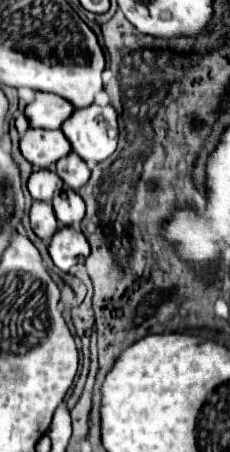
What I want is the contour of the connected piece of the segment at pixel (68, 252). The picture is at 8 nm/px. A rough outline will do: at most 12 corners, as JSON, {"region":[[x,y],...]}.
{"region":[[75,225],[61,227],[49,255],[61,271],[87,259],[89,243]]}

